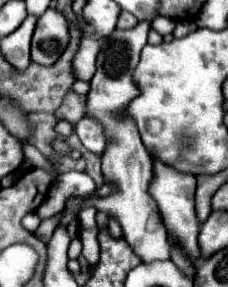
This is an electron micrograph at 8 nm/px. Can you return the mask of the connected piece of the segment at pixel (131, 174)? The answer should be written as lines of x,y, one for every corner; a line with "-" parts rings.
140,20
130,30
114,30
102,42
102,48
96,60
96,74
90,82
90,92
86,96
84,110
88,118
102,124
102,130
108,140
108,146
102,154
102,172
106,182
114,184
118,192
110,194
108,198
88,198
80,206
80,210
86,206
94,206
98,210
104,210
108,216
114,216
122,226
124,240
142,258
142,262
170,258
166,226
162,222
158,206
148,194
148,184
152,180
152,158
138,136
134,118
126,114
126,108
134,100
134,96
140,96
140,88
134,84
132,76
138,66
140,52
148,42
148,30
150,30
150,22

